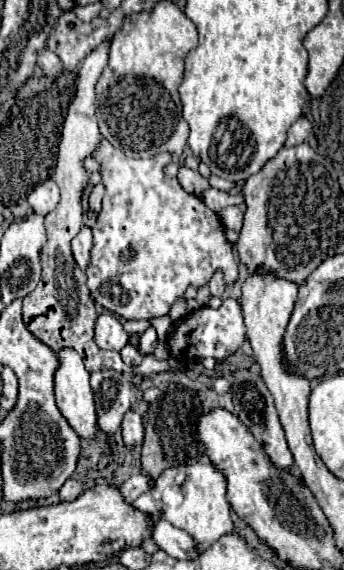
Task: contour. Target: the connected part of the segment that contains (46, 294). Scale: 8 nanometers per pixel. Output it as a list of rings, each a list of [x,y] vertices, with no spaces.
[[[106,40],[104,44],[98,44],[80,64],[78,78],[76,78],[76,94],[68,106],[68,114],[64,120],[64,128],[60,134],[60,144],[58,144],[58,162],[54,170],[54,182],[60,182],[60,202],[58,206],[48,212],[46,216],[46,234],[48,240],[42,248],[42,280],[40,284],[24,296],[24,306],[22,306],[22,318],[28,326],[28,330],[48,344],[54,352],[60,348],[74,348],[82,360],[88,372],[94,370],[106,370],[114,368],[120,362],[118,352],[110,350],[100,350],[94,344],[94,322],[96,322],[96,308],[94,300],[90,296],[90,290],[86,286],[86,274],[84,270],[78,268],[78,264],[72,258],[70,250],[70,240],[80,232],[82,228],[82,194],[88,186],[88,170],[84,168],[84,160],[92,158],[96,148],[100,146],[102,134],[98,130],[96,122],[96,112],[94,112],[94,102],[96,102],[96,80],[102,74],[102,70],[108,64],[108,50],[110,42]]]

